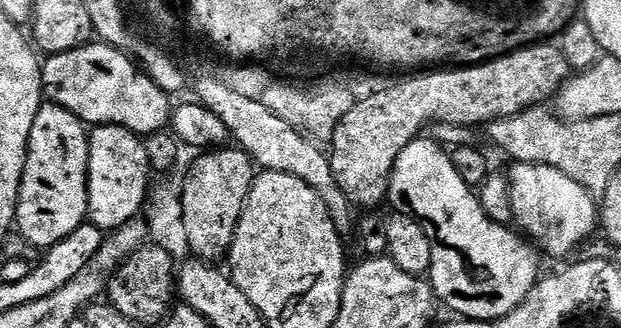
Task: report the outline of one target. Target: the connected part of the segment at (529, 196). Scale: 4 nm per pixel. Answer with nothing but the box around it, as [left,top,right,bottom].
[507,162,599,256]

